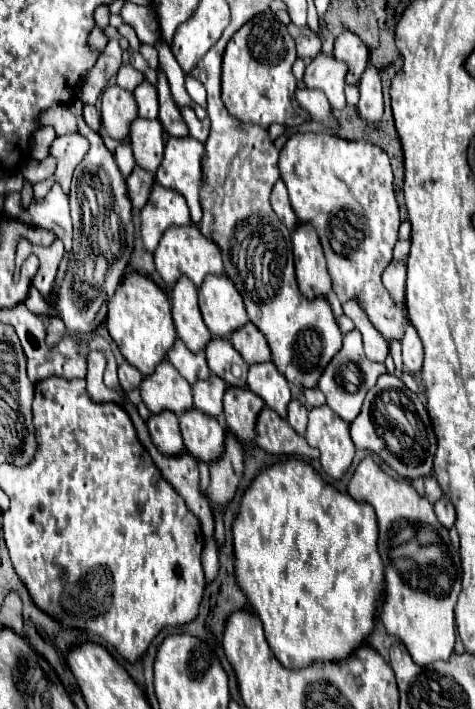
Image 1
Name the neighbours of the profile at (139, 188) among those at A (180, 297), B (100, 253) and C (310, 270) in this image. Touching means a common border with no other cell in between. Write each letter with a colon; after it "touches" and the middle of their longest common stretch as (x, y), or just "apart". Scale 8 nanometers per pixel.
A: apart
B: touches (127, 195)
C: apart

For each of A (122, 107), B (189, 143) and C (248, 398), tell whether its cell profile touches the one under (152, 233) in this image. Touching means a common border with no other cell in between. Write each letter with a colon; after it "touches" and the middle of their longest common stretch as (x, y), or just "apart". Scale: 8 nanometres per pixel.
A: apart
B: touches (179, 193)
C: apart

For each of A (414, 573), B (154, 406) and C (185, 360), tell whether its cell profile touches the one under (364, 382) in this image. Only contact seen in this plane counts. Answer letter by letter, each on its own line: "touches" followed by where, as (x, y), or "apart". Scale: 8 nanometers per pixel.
A: apart
B: apart
C: apart

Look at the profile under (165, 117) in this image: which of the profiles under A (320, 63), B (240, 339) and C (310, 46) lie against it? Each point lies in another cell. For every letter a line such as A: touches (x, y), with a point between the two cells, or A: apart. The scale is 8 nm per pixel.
A: apart
B: apart
C: apart

